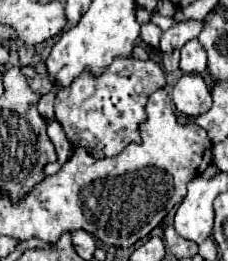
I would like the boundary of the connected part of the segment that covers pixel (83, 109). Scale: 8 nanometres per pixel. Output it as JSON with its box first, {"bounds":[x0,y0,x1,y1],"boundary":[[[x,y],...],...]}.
{"bounds":[55,57,165,157],"boundary":[[[133,57],[115,59],[103,75],[91,77],[83,73],[71,87],[59,89],[55,97],[55,119],[67,133],[69,143],[83,145],[89,153],[113,157],[129,143],[139,143],[139,123],[145,121],[145,103],[149,95],[165,85],[161,67],[153,61]]]}

